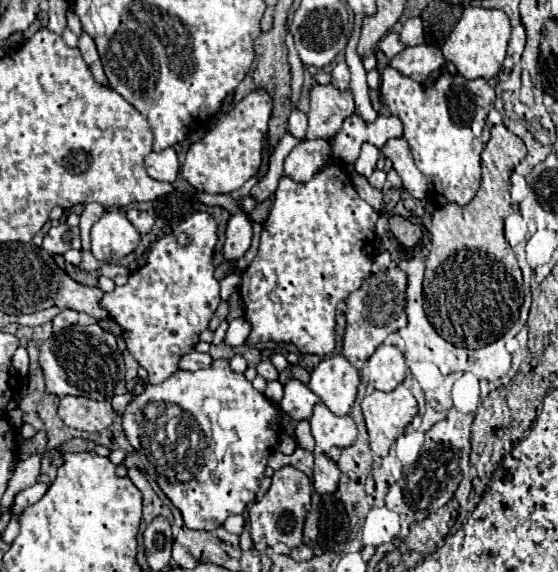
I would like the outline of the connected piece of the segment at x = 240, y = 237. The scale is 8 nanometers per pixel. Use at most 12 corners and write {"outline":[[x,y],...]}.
{"outline":[[234,214],[226,228],[224,260],[238,260],[250,248],[252,226]]}

